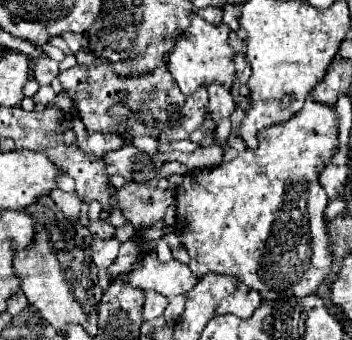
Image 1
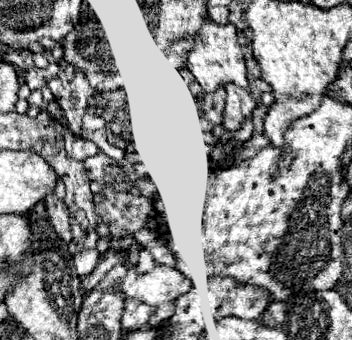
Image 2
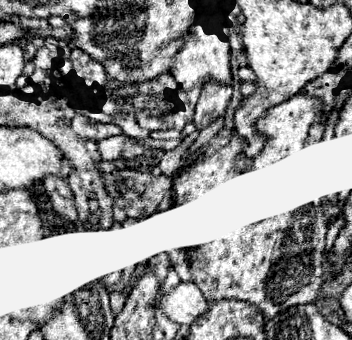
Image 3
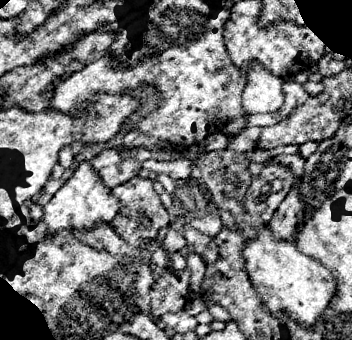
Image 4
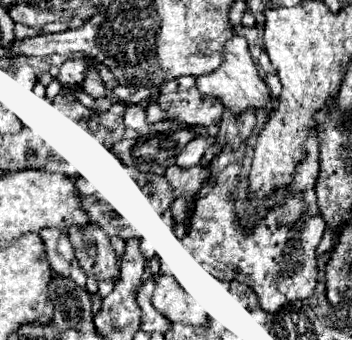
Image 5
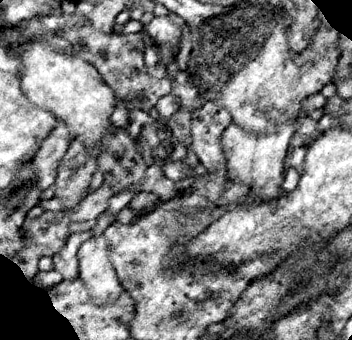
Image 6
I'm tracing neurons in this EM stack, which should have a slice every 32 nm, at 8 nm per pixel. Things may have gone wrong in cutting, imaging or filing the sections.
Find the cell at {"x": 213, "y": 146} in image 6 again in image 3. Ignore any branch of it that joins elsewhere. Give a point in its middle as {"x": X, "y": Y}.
{"x": 160, "y": 106}

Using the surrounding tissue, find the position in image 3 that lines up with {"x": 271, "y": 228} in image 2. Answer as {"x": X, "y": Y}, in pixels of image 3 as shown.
{"x": 264, "y": 251}

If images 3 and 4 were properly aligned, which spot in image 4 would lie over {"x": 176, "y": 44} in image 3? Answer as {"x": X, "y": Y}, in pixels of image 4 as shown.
{"x": 85, "y": 244}

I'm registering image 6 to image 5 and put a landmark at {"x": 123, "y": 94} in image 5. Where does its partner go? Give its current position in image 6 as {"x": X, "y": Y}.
{"x": 180, "y": 79}

